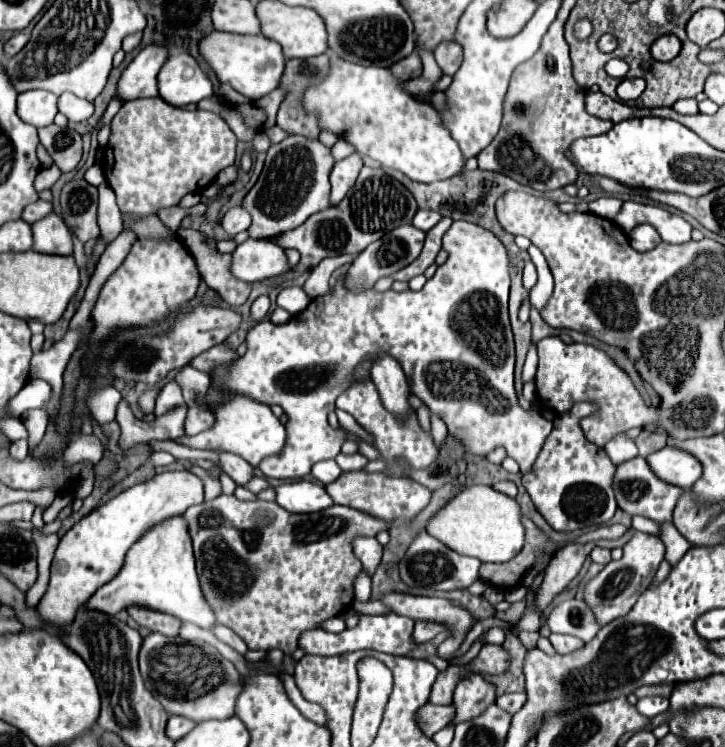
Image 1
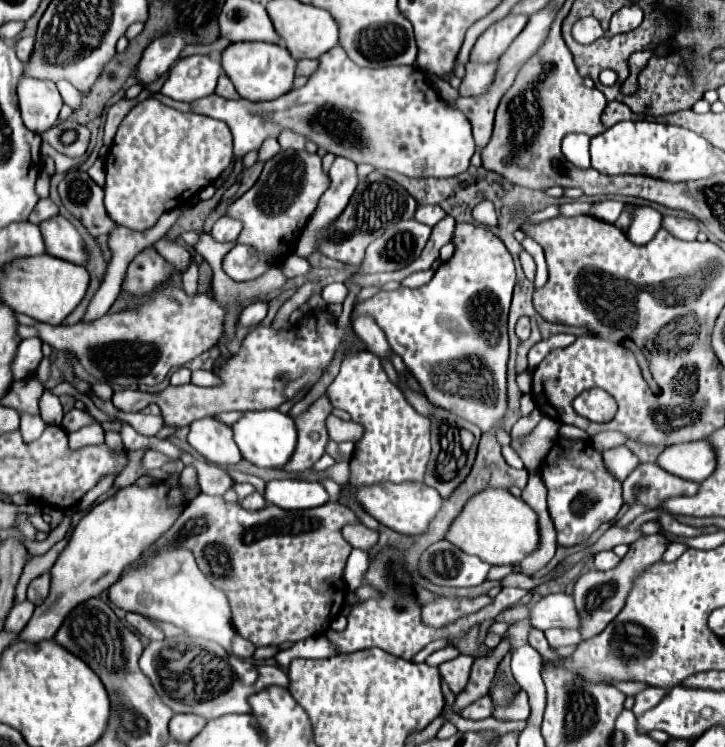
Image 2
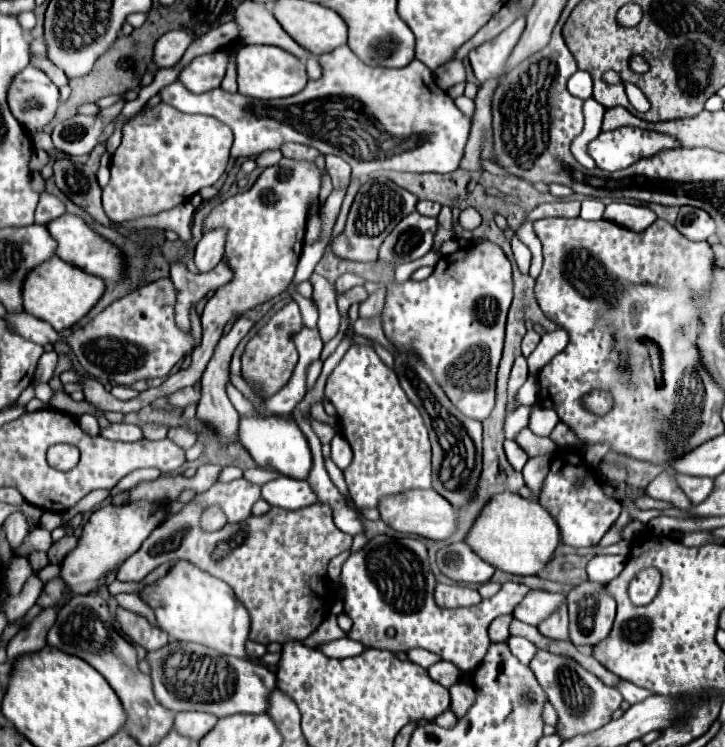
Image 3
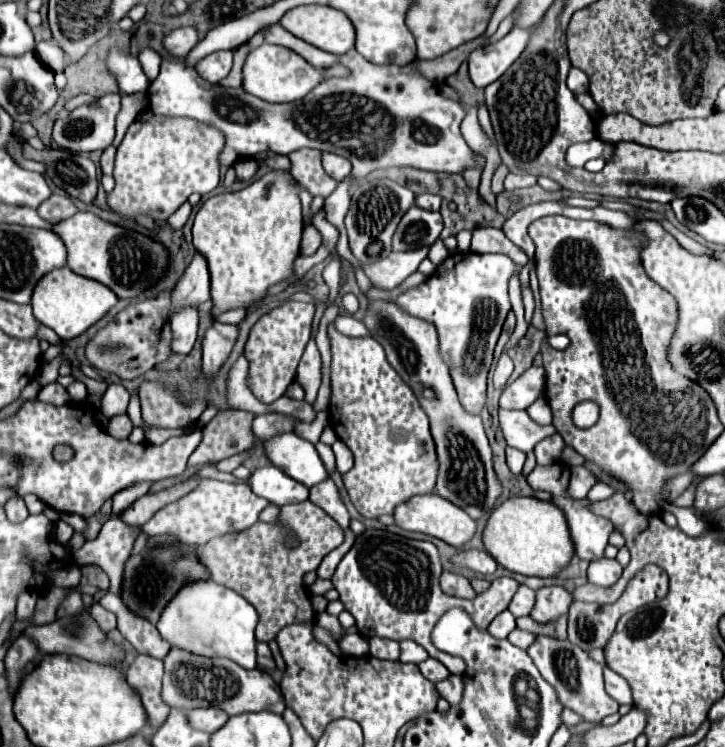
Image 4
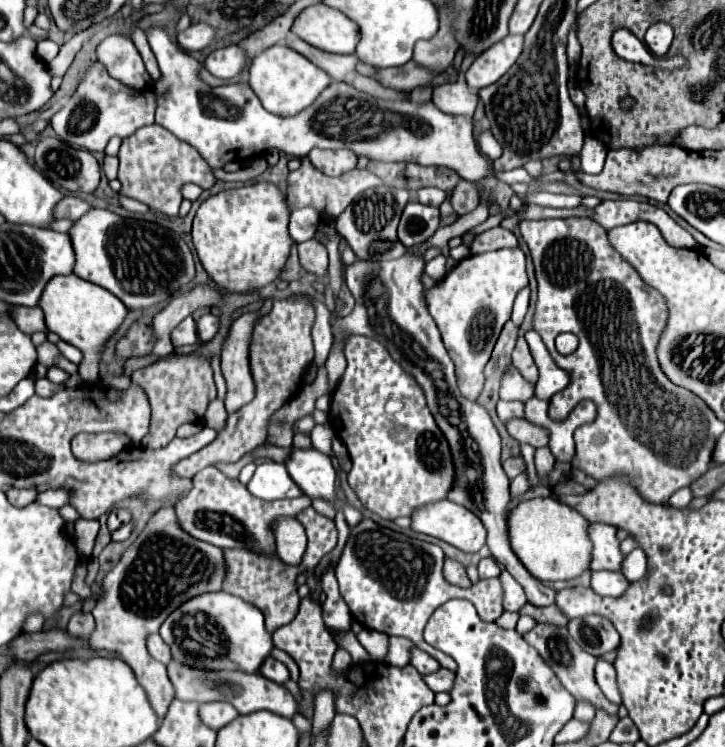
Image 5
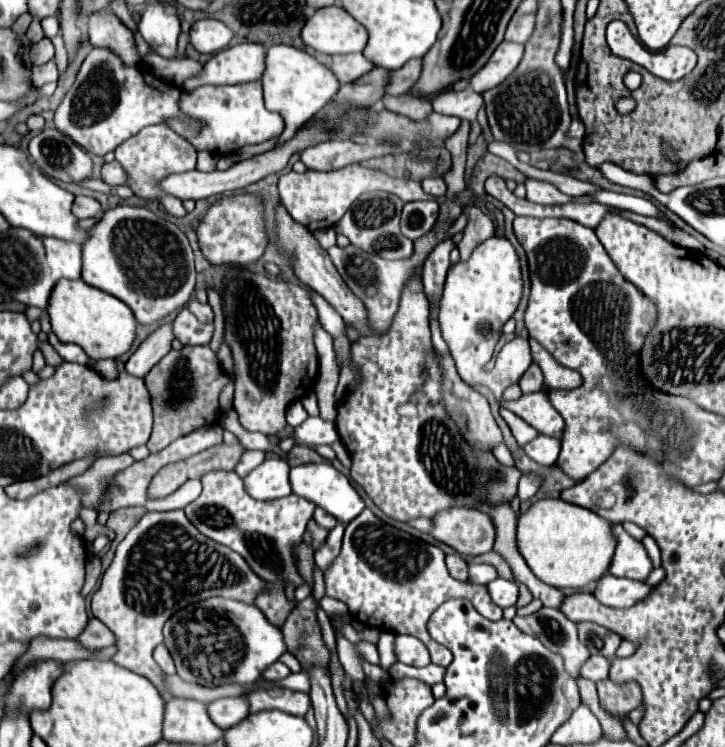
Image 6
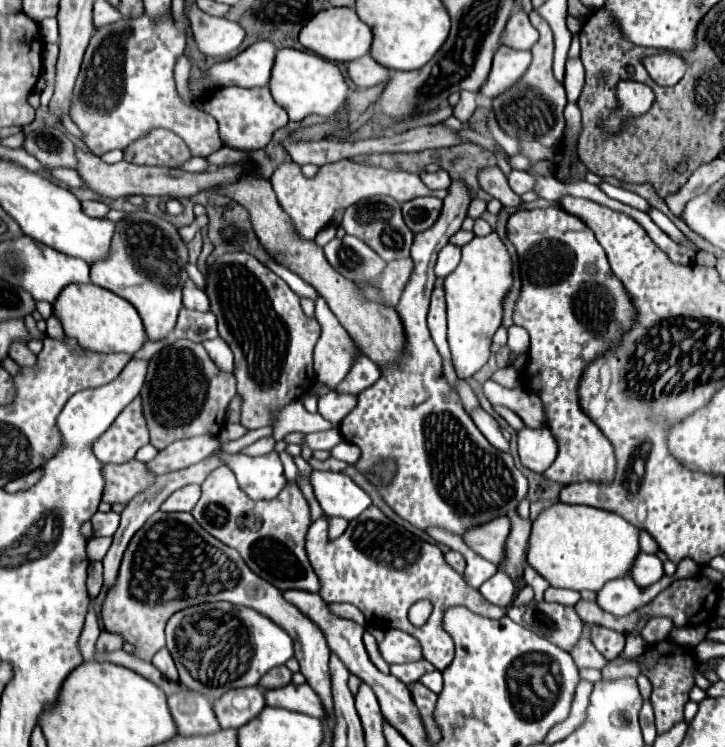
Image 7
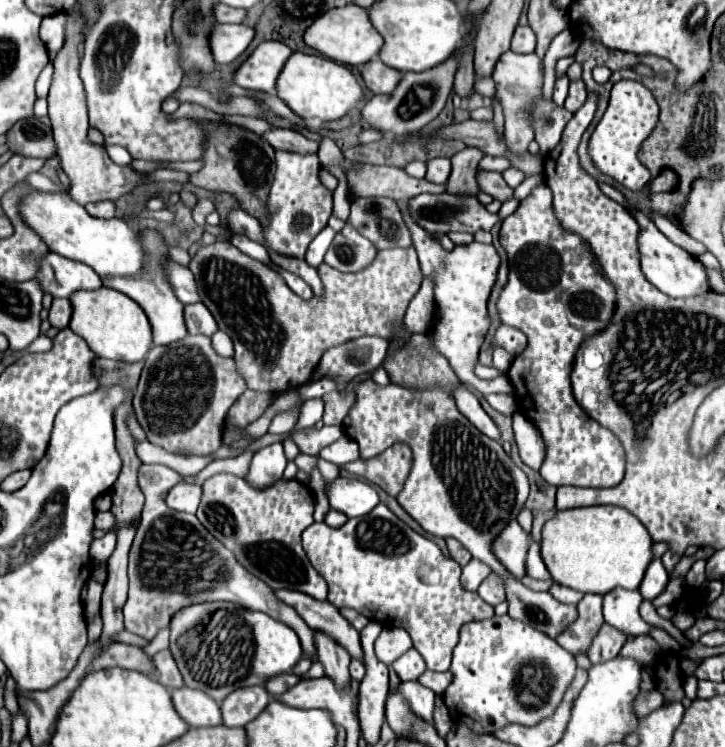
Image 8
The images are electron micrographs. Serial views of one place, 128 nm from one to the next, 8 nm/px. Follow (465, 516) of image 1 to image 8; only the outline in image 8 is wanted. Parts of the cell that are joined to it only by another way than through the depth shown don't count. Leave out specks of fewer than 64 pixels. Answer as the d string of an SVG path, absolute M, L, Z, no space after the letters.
M588 506L558 510L542 528L542 560L554 582L580 590L606 594L616 586L636 590L652 562L652 538L642 522L618 506Z

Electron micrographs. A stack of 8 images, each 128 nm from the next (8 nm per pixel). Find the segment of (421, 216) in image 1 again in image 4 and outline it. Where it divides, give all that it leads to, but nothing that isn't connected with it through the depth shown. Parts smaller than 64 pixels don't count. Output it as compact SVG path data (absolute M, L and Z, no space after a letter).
M420 194L420 196L416 196L416 206L424 208L424 210L438 210L440 202L442 202L442 198L434 196L434 194Z

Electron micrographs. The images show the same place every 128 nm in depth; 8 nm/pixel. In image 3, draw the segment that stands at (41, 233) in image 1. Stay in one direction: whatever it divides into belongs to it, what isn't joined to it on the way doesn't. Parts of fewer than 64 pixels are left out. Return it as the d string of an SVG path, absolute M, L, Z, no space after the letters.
M64 214L56 220L52 220L52 224L46 226L50 236L56 240L58 244L58 250L56 250L56 256L62 258L64 262L68 264L74 264L78 268L82 268L84 272L88 274L94 274L98 278L108 278L108 280L114 280L118 282L122 278L122 270L124 270L124 260L122 260L122 254L116 246L112 246L110 242L106 242L102 236L98 236L96 232L92 232L82 218L74 216L74 214Z

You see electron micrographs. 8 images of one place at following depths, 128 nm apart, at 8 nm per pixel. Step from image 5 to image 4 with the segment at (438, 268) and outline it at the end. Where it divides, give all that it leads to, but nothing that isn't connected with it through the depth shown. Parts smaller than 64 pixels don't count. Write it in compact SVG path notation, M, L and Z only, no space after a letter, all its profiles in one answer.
M436 240L436 242L430 246L430 250L428 250L428 258L432 260L434 266L442 264L446 256L448 256L448 250L446 250L446 246L444 246L442 240Z

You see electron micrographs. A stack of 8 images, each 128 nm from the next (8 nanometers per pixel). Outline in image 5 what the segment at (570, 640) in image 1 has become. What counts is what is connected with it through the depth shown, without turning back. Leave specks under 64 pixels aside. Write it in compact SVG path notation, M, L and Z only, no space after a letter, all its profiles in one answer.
M402 256L390 262L356 260L352 266L346 266L346 284L352 296L356 298L356 306L350 316L336 320L336 328L348 334L362 334L362 336L370 336L384 342L392 358L410 376L416 378L416 382L420 384L426 396L428 408L438 428L444 432L444 438L448 440L448 446L452 452L456 480L452 484L452 492L448 492L448 500L460 506L466 506L470 512L474 512L482 520L482 524L486 526L486 532L490 534L488 548L492 556L522 584L522 588L526 590L528 602L540 608L550 606L556 600L556 590L540 584L528 570L524 570L516 554L510 550L508 534L506 534L510 480L500 464L500 436L488 412L478 402L464 400L456 386L454 364L442 344L436 322L426 310L424 288L420 284L422 270L424 270L422 256L418 258Z

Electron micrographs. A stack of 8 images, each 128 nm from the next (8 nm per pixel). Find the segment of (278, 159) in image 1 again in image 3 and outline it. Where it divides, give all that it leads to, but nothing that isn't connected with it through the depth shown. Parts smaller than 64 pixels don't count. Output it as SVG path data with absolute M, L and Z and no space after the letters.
M282 158L278 164L268 166L254 186L248 192L236 194L222 204L218 204L210 216L204 222L204 230L224 226L228 228L228 238L226 238L226 252L224 260L234 272L234 278L230 284L222 286L216 290L216 294L208 300L204 312L202 312L202 342L200 346L192 352L192 364L186 370L178 370L176 374L170 374L162 386L150 388L142 392L138 398L120 402L116 400L110 392L104 390L104 386L94 380L84 376L84 396L88 402L96 404L100 410L116 410L120 414L128 412L138 412L152 404L160 396L168 396L180 388L194 386L200 382L204 368L208 360L212 358L212 352L222 336L222 330L226 322L232 318L232 314L244 314L246 310L270 300L272 296L284 292L288 284L294 278L296 264L304 246L304 232L306 232L306 220L308 220L308 208L314 198L318 198L320 192L320 170L316 164L308 164L306 160L288 160Z

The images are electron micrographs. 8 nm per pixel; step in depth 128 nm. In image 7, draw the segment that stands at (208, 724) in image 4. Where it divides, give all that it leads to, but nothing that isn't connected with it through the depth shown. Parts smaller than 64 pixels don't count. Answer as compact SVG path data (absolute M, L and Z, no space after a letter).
M258 686L236 688L212 702L216 718L222 728L240 728L256 718L264 704L264 692Z

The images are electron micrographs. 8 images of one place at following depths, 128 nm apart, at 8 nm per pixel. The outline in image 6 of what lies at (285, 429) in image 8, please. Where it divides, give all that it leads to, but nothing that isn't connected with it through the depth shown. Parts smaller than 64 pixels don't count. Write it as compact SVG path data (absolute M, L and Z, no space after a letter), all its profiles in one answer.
M246 450L246 452L242 454L238 466L236 466L236 474L238 474L240 478L244 478L244 476L246 476L250 470L254 470L264 458L266 458L266 454L260 452L260 450Z

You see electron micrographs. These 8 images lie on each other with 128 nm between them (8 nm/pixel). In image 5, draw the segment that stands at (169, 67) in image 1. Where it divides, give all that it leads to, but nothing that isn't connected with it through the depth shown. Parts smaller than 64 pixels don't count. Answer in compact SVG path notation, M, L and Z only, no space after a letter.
M226 46L210 52L208 58L204 60L204 68L216 78L228 80L242 70L244 62L246 62L244 50L240 50L238 46Z

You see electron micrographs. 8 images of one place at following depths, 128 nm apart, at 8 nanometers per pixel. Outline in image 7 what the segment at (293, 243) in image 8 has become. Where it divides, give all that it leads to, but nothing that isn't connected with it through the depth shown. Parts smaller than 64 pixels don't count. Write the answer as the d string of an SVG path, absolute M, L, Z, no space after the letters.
M340 160L334 164L326 164L318 170L318 174L314 178L306 178L300 172L300 166L296 162L280 164L272 176L272 188L278 196L278 202L284 208L284 212L292 218L296 232L306 240L314 240L314 236L324 226L328 226L332 222L332 216L336 210L348 208L368 196L384 194L398 202L408 202L408 200L420 198L420 196L436 196L436 198L444 200L444 196L448 194L448 190L428 190L422 184L418 174L410 174L404 170L386 170L386 168L366 166L366 164L358 164L354 160Z

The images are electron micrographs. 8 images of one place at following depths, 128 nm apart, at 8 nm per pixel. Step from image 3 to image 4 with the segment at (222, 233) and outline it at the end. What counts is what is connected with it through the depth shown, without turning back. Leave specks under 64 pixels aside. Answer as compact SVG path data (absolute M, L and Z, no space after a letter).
M196 252L176 288L172 290L172 312L186 306L198 306L206 300L210 300L208 262L204 256L200 256L200 252Z

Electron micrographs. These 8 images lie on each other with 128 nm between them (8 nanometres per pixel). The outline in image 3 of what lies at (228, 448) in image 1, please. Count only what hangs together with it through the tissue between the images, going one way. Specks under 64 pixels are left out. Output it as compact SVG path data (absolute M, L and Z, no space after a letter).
M268 416L268 418L240 418L240 444L248 450L254 462L262 468L270 466L272 470L304 480L312 468L312 454L308 448L306 436L300 432L294 420L284 416Z

